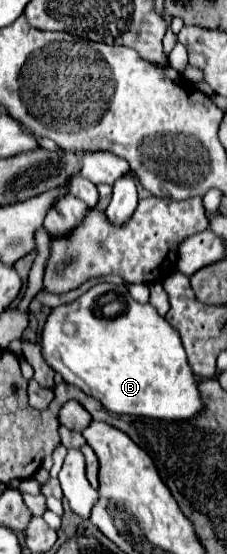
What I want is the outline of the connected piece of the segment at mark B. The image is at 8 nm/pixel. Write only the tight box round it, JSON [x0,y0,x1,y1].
[39,283,203,421]

